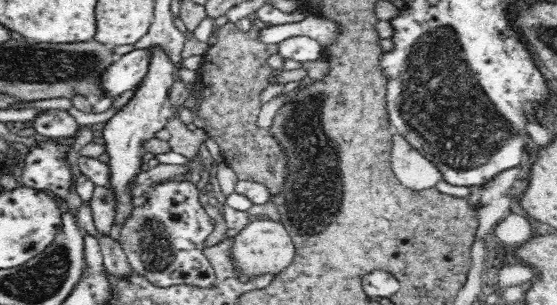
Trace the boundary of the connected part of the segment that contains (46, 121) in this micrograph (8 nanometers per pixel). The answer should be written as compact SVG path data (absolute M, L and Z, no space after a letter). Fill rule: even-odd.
M48 109L33 119L33 128L44 137L70 137L75 134L79 123L76 118L62 109Z

